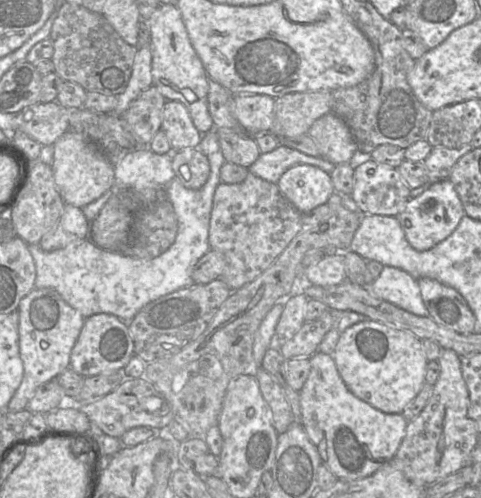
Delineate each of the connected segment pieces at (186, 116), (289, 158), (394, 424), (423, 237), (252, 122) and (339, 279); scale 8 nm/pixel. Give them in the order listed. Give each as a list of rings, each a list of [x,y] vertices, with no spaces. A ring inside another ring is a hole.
[[[177,100],[166,101],[161,130],[166,134],[173,150],[198,148],[203,136],[195,127],[186,106]]]
[[[281,143],[271,152],[261,153],[257,160],[248,167],[248,171],[264,180],[277,183],[287,169],[298,164],[315,165],[328,174],[336,166],[321,156],[311,156]]]
[[[317,351],[310,357],[310,367],[311,369],[309,375],[302,389],[299,391],[300,423],[305,429],[311,442],[317,447],[317,450],[323,460],[323,464],[325,464],[338,479],[355,480],[372,475],[386,462],[390,461],[395,456],[403,438],[405,437],[408,420],[402,415],[402,413],[382,412],[381,410],[376,409],[367,402],[355,396],[344,383],[336,367],[336,363],[334,361],[333,356]]]
[[[445,179],[430,184],[420,196],[410,198],[405,209],[396,218],[412,248],[426,251],[449,237],[464,215],[465,210],[453,184],[449,179]]]
[[[241,93],[234,96],[234,115],[242,129],[258,136],[270,131],[275,111],[275,98],[266,94]]]
[[[343,255],[326,256],[303,270],[307,282],[316,286],[333,286],[348,280]]]

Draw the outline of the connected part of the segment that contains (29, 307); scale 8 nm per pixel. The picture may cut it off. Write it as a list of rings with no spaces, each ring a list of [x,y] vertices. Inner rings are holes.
[[[34,288],[19,303],[19,351],[23,362],[22,381],[9,401],[6,410],[26,409],[35,390],[55,379],[69,368],[71,350],[80,334],[85,318],[67,304],[58,292],[50,288]]]

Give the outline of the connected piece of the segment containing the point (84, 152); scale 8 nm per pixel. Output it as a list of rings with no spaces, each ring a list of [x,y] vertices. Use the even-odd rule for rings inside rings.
[[[69,129],[52,146],[53,163],[51,168],[56,187],[66,204],[83,208],[114,186],[113,163],[105,153],[80,132]]]

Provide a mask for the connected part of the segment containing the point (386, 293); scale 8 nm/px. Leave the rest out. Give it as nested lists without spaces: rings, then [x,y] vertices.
[[[384,266],[380,275],[367,285],[367,288],[375,297],[393,303],[410,313],[422,317],[430,316],[418,280],[399,268]]]

